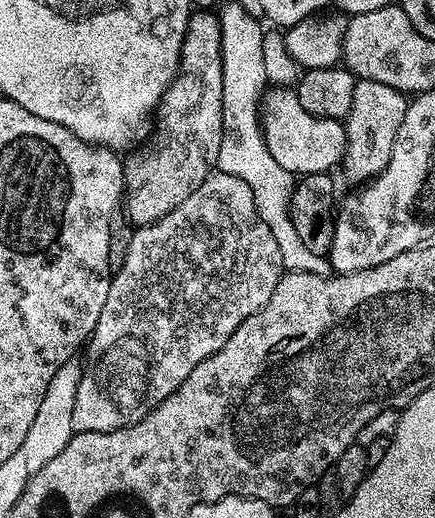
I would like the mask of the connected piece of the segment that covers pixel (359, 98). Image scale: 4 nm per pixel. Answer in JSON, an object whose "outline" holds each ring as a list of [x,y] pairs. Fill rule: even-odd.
{"outline":[[[358,79],[355,82],[352,109],[344,120],[346,152],[342,154],[340,164],[340,171],[343,171],[354,185],[362,185],[373,180],[375,175],[385,169],[392,155],[392,145],[396,141],[400,121],[404,121],[407,106],[408,99],[403,92],[388,85],[380,85],[380,81]]]}

